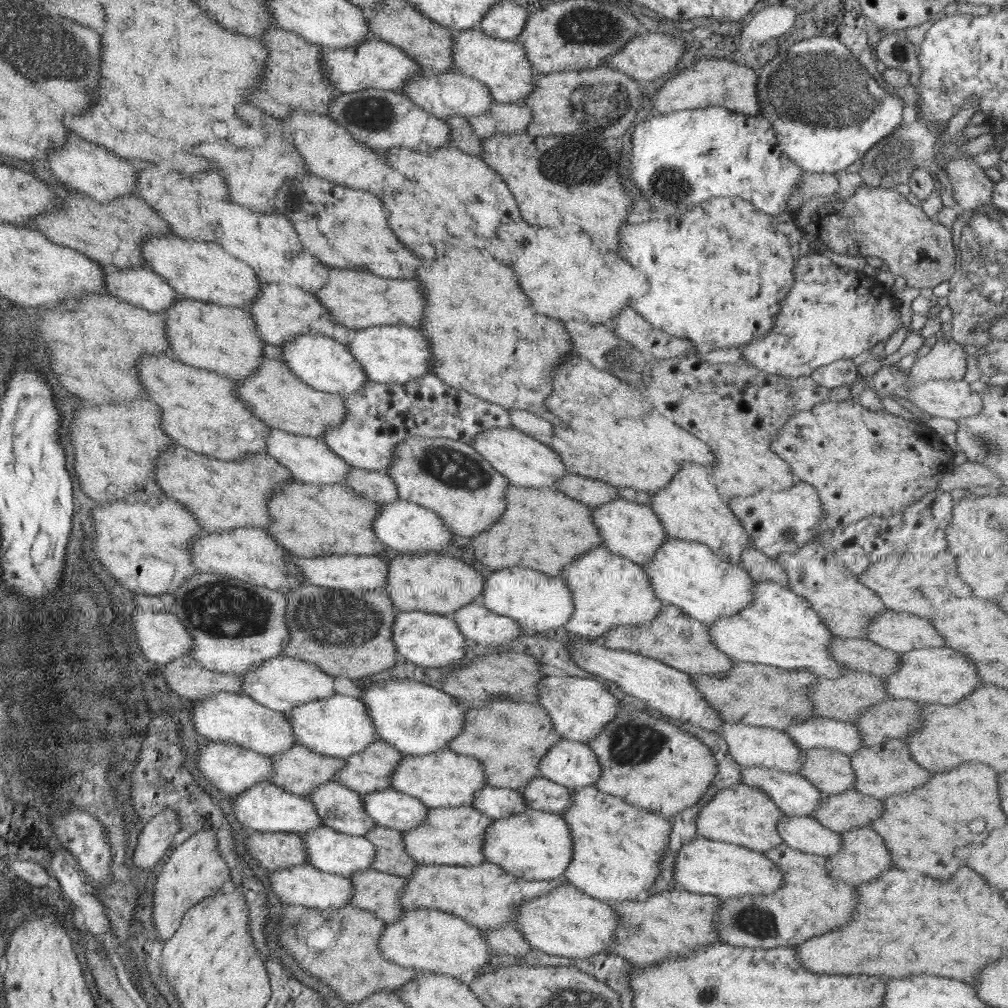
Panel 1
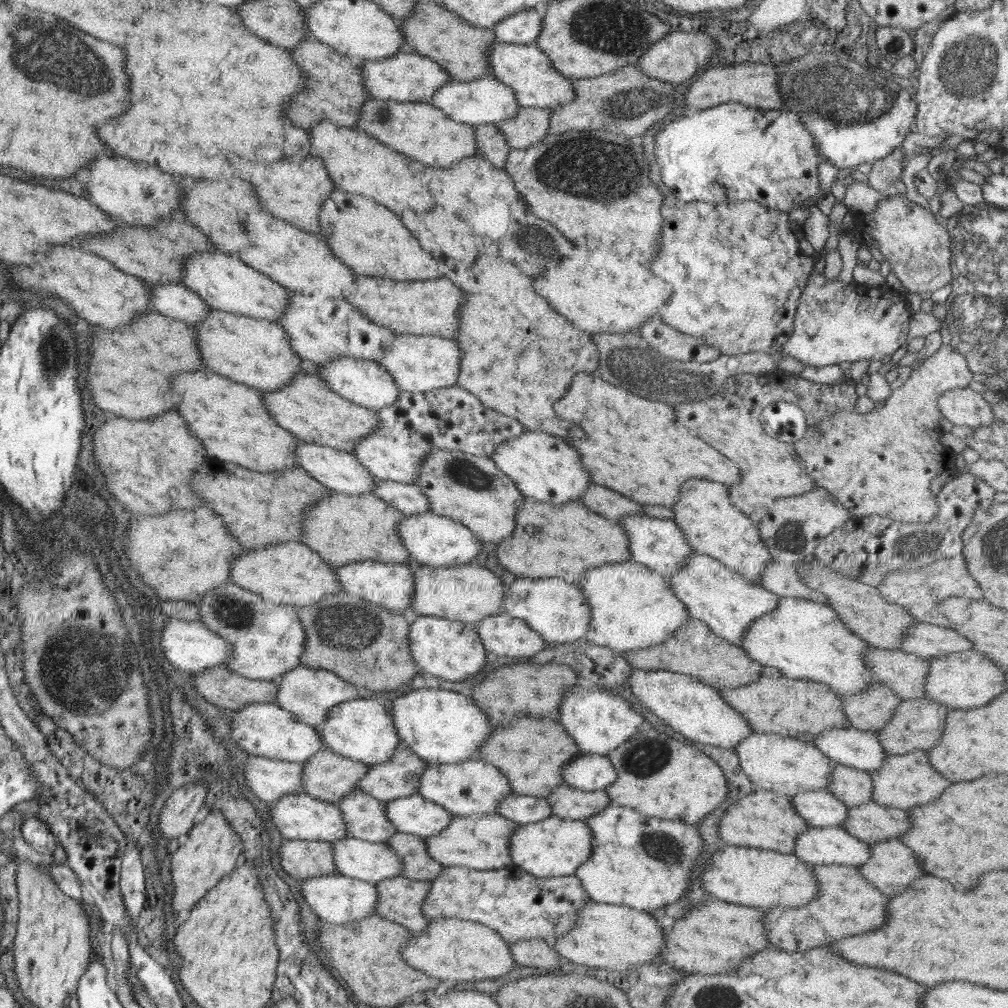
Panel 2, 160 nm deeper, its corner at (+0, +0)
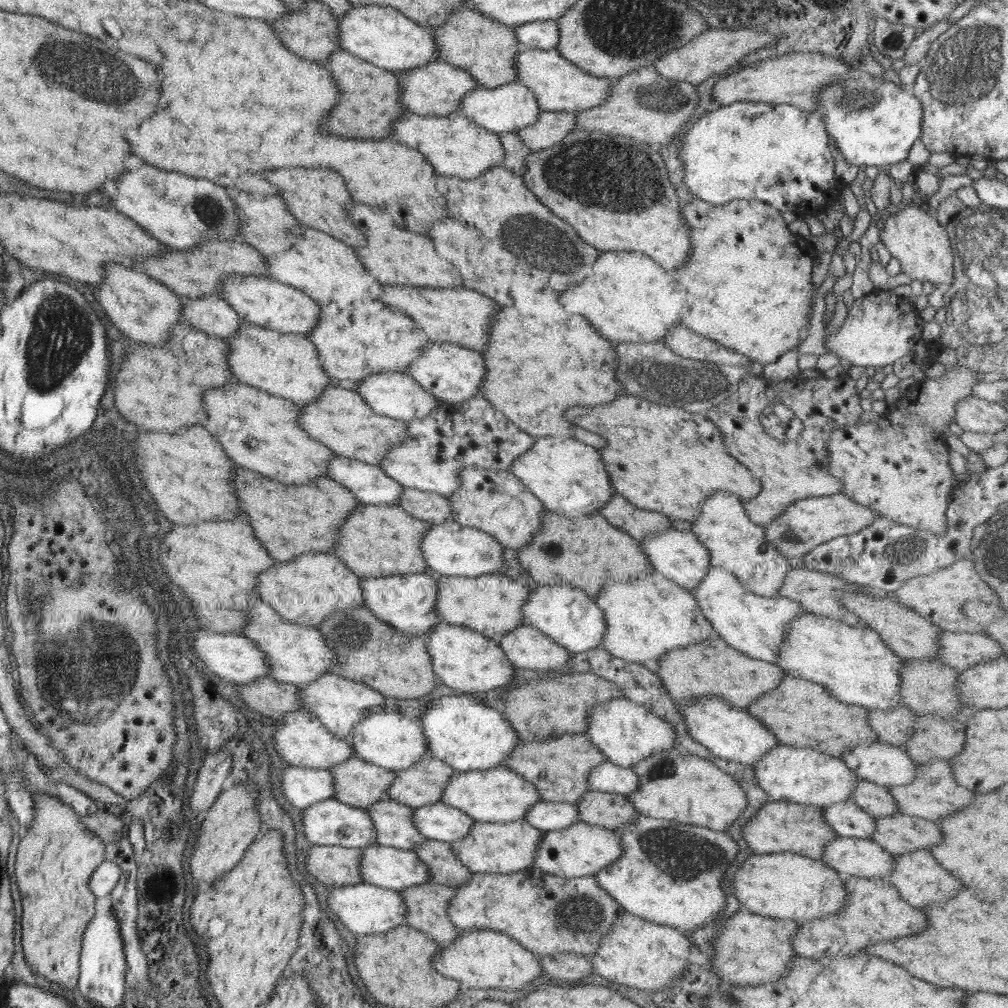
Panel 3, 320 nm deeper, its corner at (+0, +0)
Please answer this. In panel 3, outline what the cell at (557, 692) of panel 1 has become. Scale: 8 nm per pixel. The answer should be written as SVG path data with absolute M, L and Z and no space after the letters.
M613 698L606 703L594 705L588 711L589 729L584 732L593 745L608 761L622 767L633 768L653 754L673 750L681 742L675 728L668 721L651 713L644 705L628 698Z

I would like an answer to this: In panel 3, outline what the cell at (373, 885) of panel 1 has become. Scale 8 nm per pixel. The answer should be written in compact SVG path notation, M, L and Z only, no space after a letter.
M423 882L400 890L407 904L408 926L424 931L442 946L452 944L460 929L448 916L447 908L457 893L455 887L447 887L434 882Z

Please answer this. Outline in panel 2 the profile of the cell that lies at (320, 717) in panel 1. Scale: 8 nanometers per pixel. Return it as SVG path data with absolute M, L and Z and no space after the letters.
M356 699L332 707L328 719L317 728L325 748L336 754L362 761L369 766L386 762L403 747L402 738L395 727L395 720L384 704L373 699Z

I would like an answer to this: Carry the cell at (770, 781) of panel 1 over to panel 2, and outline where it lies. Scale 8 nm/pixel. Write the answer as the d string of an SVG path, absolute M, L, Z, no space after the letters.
M805 790L792 796L793 807L811 826L840 827L847 819L849 806L828 790Z

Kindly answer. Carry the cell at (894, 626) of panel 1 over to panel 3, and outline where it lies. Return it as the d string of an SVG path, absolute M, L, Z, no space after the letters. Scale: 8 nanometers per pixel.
M940 633L938 659L957 671L1005 656L996 640L985 634Z

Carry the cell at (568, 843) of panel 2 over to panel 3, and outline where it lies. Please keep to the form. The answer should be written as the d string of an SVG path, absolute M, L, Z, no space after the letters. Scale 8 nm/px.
M582 821L562 830L543 831L533 866L544 873L562 878L595 876L622 855L621 838L613 830Z

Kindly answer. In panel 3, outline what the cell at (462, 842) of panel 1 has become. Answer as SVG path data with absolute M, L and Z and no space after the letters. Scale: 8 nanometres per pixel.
M475 821L471 832L464 838L450 842L452 852L473 873L516 873L530 869L538 845L543 837L543 831L534 828L528 821L516 822L480 822Z

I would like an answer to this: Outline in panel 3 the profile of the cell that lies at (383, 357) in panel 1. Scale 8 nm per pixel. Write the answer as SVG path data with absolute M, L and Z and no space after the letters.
M443 342L431 343L408 367L406 373L426 390L435 394L440 401L460 403L468 401L483 393L483 380L487 376L487 364L483 354L470 350L456 343Z

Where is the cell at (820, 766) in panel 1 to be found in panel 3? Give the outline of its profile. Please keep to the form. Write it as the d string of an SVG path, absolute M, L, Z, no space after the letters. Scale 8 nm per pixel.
M862 778L854 787L851 800L873 817L890 816L900 812L889 787L874 784Z

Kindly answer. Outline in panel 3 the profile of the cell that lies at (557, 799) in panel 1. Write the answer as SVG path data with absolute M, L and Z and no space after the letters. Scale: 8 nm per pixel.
M589 791L575 804L579 820L594 826L617 830L636 820L640 813L622 794Z

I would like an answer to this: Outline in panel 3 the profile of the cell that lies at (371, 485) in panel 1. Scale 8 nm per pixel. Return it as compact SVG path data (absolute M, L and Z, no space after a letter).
M404 487L398 506L408 511L408 514L414 518L423 519L432 524L442 524L453 520L451 502L445 496L436 493Z

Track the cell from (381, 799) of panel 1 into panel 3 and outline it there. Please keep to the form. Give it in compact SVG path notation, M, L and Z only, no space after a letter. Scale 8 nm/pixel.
M442 802L416 808L413 818L426 838L449 843L464 838L476 821L463 810Z

